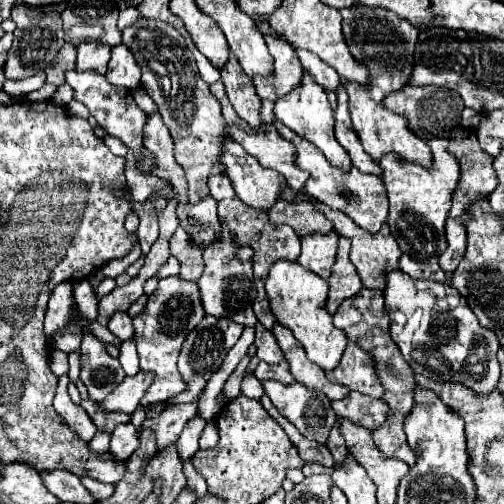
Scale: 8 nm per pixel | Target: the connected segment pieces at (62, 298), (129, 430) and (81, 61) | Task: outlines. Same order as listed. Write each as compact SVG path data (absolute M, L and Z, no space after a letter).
M69 282L59 284L49 298L49 308L45 314L45 334L51 340L51 336L57 332L57 328L63 328L63 324L67 326L75 308L75 300L73 300L73 292L71 292Z
M131 422L119 424L111 434L111 452L117 460L127 460L135 452L135 448L139 448L137 428Z
M87 42L87 44L79 44L77 46L77 62L75 62L75 70L97 70L99 74L105 74L107 70L107 62L109 62L109 50L111 46L107 44L99 44L99 42Z

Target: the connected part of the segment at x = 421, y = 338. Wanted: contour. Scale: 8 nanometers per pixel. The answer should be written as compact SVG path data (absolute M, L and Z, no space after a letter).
M395 270L387 274L383 296L391 318L391 338L415 374L435 378L437 382L467 384L475 396L487 396L497 388L499 342L491 330L479 326L477 316L455 288L433 280L415 280Z

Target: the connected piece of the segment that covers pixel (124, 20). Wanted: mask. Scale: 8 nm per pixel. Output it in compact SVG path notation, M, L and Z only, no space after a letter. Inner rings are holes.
M125 8L121 14L119 14L119 30L123 32L123 28L131 26L133 22L141 20L141 14L135 10L135 8Z

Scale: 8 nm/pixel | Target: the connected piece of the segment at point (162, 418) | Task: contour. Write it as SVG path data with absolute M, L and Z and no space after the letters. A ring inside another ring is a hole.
M201 394L199 398L191 404L175 404L175 406L165 406L165 410L155 418L155 420L145 420L143 428L151 428L157 436L157 446L159 448L165 448L169 446L171 442L175 442L181 434L181 430L185 428L187 420L191 416L197 414L197 406L199 406L199 400L201 400Z

